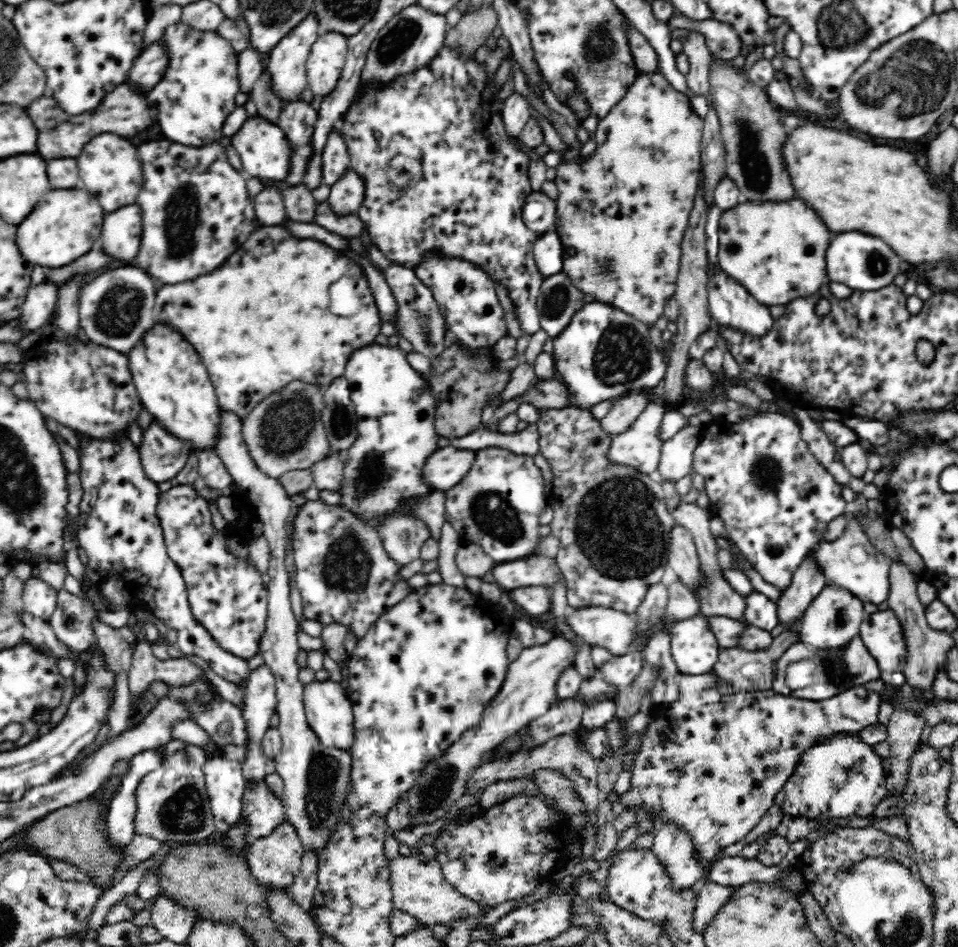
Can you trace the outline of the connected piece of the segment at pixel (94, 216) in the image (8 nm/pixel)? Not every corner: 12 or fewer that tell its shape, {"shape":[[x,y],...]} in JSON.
{"shape":[[50,190],[18,226],[29,263],[58,268],[92,250],[102,206]]}

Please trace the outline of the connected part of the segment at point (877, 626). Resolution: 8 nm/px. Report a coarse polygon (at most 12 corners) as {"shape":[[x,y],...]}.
{"shape":[[891,608],[867,614],[859,638],[884,676],[904,670]]}

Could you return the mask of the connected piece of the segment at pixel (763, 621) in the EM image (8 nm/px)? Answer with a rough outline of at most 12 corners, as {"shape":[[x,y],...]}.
{"shape":[[763,593],[746,596],[744,619],[772,632],[778,624],[778,604]]}

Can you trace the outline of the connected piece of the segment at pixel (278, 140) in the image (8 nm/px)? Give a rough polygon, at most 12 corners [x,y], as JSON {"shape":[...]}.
{"shape":[[248,116],[230,138],[245,176],[286,180],[289,140]]}

